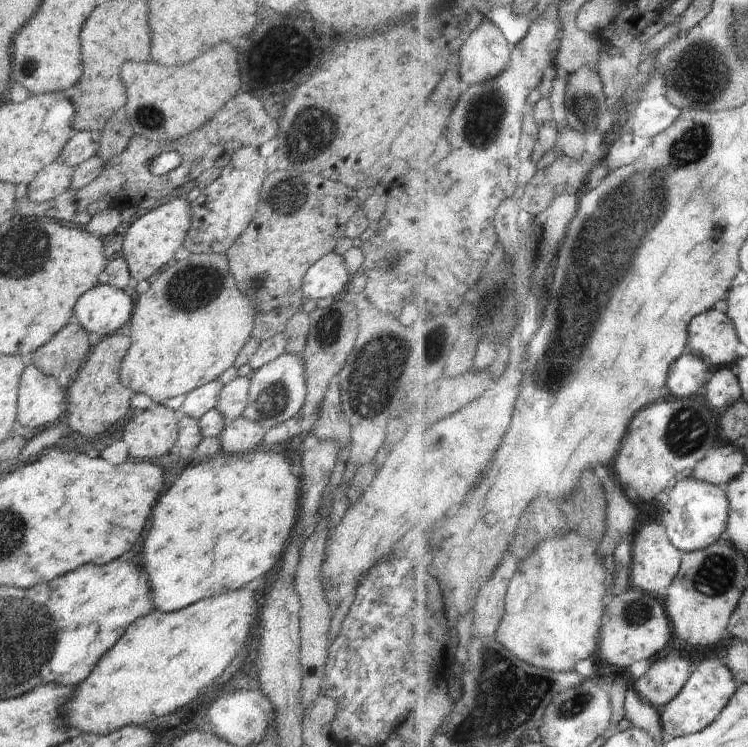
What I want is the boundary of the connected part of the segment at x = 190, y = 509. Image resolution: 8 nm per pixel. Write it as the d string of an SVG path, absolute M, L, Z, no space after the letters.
M260 448L250 451L244 455L228 455L220 454L203 460L202 463L186 468L174 480L174 484L160 496L160 500L156 501L150 518L152 519L151 526L148 527L148 532L144 536L144 562L148 573L146 578L150 580L150 588L152 588L152 602L156 606L156 610L163 613L172 613L177 610L182 610L199 600L210 598L214 594L222 594L226 590L238 590L248 582L253 582L258 576L264 576L272 570L276 564L282 562L286 544L290 542L292 530L298 522L300 516L300 494L299 494L299 478L296 478L290 470L290 462L284 459L284 454L278 450L277 452L262 450Z

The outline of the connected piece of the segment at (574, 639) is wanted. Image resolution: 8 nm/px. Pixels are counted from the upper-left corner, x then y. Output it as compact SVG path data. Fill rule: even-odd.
M564 532L546 540L540 550L520 566L516 578L512 580L508 592L508 614L504 616L502 628L498 630L498 640L518 658L552 670L570 672L578 666L578 662L599 654L602 644L600 620L604 618L604 598L608 594L608 586L606 568L596 552L598 544L578 532Z

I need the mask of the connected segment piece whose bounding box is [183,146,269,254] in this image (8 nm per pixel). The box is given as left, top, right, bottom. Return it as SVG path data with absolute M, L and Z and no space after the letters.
M242 146L234 150L230 162L221 168L218 178L203 188L201 195L190 203L192 222L184 238L184 248L192 254L225 254L252 222L268 173L266 158L260 155L259 149Z

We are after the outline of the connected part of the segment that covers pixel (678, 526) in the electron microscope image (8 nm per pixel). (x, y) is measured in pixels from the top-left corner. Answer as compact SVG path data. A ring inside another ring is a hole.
M692 474L670 490L662 515L662 524L669 531L674 546L684 552L708 549L727 533L731 519L730 498L721 486Z

